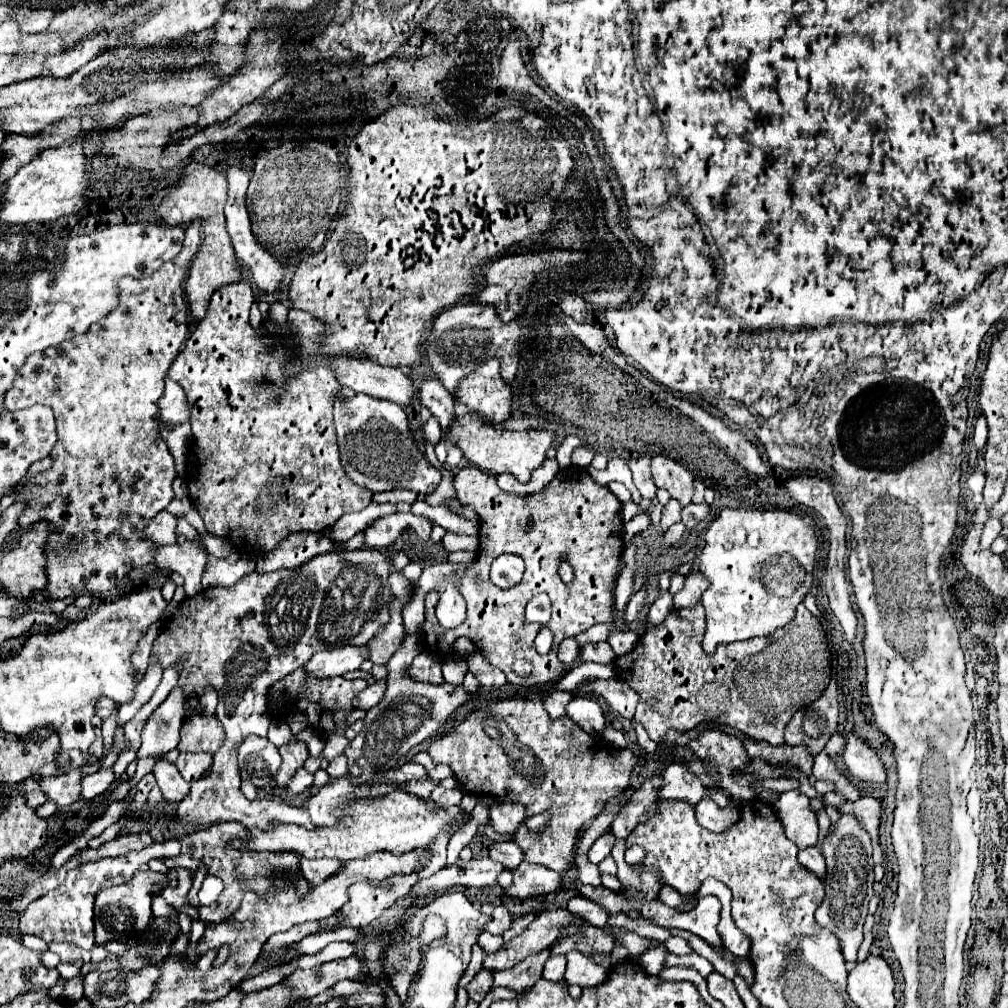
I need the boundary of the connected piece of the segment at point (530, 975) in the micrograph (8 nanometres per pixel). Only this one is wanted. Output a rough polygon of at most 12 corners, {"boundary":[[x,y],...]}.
{"boundary":[[548,951],[530,955],[510,971],[494,973],[492,985],[524,991],[542,977]]}

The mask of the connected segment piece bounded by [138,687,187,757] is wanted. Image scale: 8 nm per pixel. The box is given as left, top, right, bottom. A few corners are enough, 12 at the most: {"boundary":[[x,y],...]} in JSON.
{"boundary":[[175,687],[146,721],[138,757],[177,747],[186,705]]}

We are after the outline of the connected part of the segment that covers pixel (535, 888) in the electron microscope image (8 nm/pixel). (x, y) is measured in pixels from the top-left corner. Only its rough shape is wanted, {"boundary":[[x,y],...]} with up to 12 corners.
{"boundary":[[522,861],[510,897],[538,897],[558,891],[562,875]]}

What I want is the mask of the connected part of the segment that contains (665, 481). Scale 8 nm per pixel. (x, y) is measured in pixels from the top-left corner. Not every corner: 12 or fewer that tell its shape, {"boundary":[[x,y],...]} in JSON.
{"boundary":[[664,455],[652,459],[656,485],[682,505],[694,495],[688,469]]}

